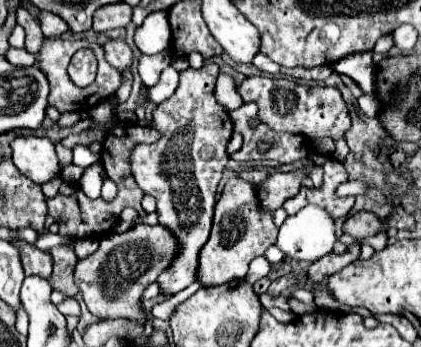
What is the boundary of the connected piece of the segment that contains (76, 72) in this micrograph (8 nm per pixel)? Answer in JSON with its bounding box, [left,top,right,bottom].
[68,49,96,87]

